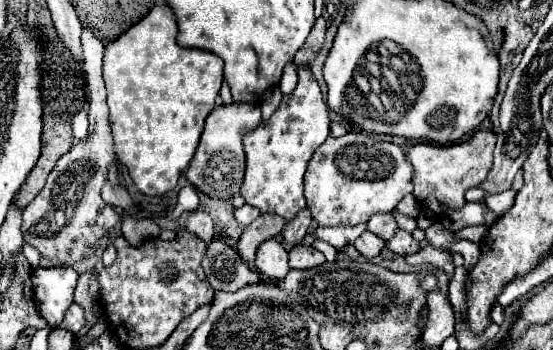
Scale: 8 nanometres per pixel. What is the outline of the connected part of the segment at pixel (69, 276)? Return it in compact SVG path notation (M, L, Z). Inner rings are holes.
M37 268L31 274L39 314L51 328L59 326L65 310L73 302L77 286L77 272L73 268Z

